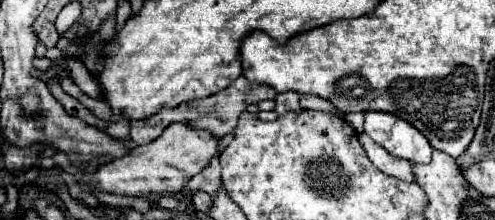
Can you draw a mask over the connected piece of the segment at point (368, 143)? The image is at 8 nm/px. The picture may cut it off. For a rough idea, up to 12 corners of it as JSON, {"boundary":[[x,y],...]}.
{"boundary":[[359,135],[371,163],[387,175],[415,181],[405,159],[395,159],[389,151]]}

